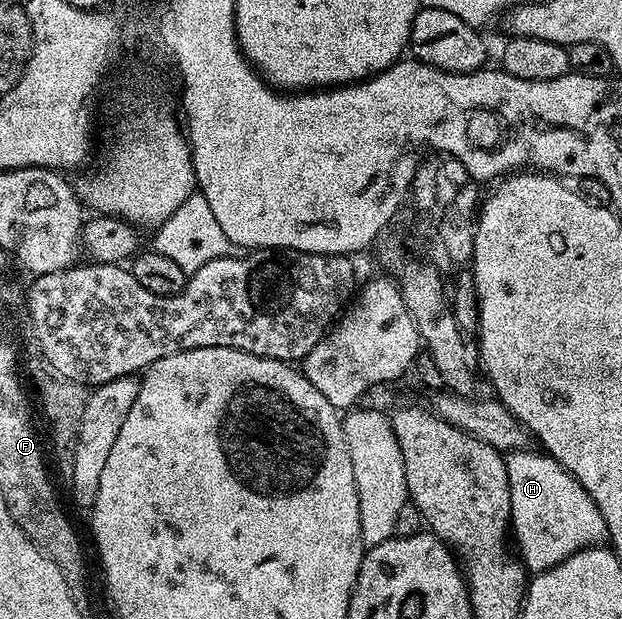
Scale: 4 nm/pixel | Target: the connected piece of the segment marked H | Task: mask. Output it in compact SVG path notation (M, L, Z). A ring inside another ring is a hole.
M528 447L511 450L505 456L504 462L506 475L510 479L510 507L512 508L510 529L514 534L514 541L516 537L517 543L520 544L519 556L522 558L525 570L537 574L543 573L545 569L560 561L565 561L571 553L599 546L605 540L606 530L602 511L598 511L586 487L582 487L582 483L578 483L578 479L574 479L570 471L566 471L547 453L543 451L531 453L530 450L531 448Z

